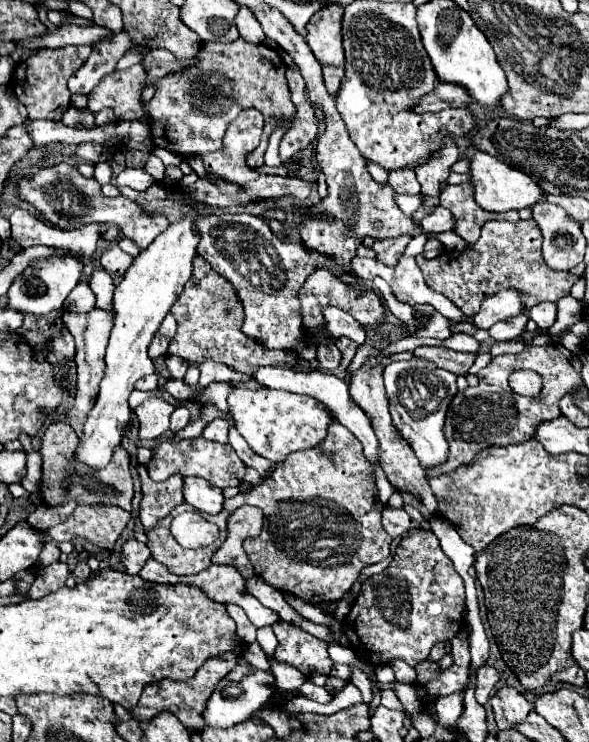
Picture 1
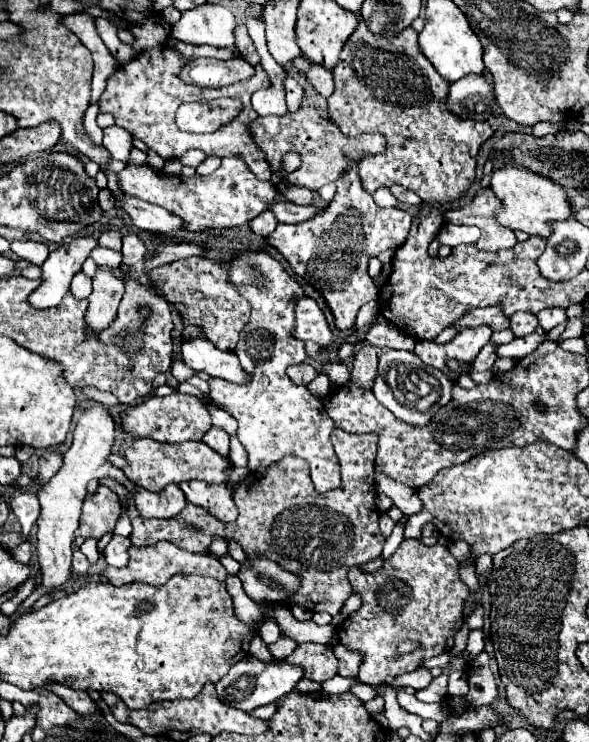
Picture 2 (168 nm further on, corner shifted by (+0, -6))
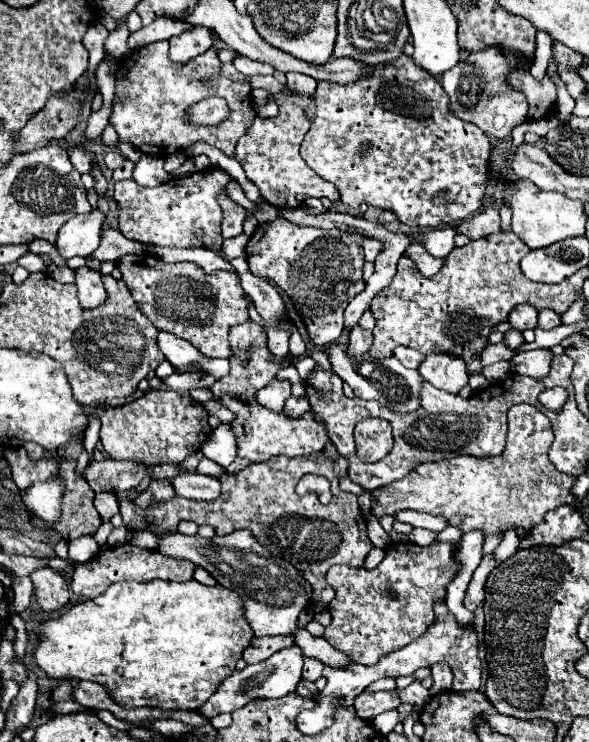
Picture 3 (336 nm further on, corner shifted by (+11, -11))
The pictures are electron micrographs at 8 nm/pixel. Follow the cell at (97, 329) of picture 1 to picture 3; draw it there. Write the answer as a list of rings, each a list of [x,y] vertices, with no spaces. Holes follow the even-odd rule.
[[[83,266],[77,270],[77,288],[79,288],[79,302],[83,308],[93,310],[107,302],[107,292],[101,282],[101,274]]]

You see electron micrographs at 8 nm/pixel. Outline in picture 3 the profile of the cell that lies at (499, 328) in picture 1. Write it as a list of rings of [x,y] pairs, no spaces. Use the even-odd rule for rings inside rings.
[[[519,304],[517,308],[513,308],[513,312],[509,314],[509,320],[511,328],[523,332],[527,328],[537,328],[537,310],[533,306],[527,306],[527,304]]]

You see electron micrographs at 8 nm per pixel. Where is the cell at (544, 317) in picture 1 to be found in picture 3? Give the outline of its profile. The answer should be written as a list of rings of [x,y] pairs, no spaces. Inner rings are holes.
[[[541,310],[541,312],[539,312],[539,328],[551,330],[551,328],[555,328],[555,326],[559,326],[559,324],[561,324],[559,314],[555,314],[555,312],[551,312],[551,310]]]

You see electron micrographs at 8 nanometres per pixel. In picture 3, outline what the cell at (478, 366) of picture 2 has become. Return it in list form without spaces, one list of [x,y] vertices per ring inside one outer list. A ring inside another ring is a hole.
[[[489,344],[483,352],[481,352],[481,364],[489,366],[495,364],[499,360],[511,360],[513,358],[513,350],[509,350],[505,344]]]

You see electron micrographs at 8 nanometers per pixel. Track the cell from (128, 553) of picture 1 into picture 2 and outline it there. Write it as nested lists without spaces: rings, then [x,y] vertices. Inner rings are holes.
[[[114,535],[112,541],[104,547],[104,559],[108,565],[112,567],[126,567],[128,565],[128,547],[130,547],[130,539],[128,537],[120,537]]]

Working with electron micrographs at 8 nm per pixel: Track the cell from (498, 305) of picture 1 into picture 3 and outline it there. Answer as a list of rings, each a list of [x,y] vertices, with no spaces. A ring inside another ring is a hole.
[[[429,352],[419,366],[419,372],[435,388],[453,394],[457,394],[469,380],[463,358],[449,352]]]

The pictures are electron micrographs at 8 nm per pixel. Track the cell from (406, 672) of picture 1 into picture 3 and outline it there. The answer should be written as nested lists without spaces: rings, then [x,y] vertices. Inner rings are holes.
[[[387,690],[387,692],[375,692],[375,694],[359,694],[355,698],[355,710],[359,716],[363,716],[363,720],[371,720],[377,714],[397,708],[401,704],[399,696],[395,690]]]

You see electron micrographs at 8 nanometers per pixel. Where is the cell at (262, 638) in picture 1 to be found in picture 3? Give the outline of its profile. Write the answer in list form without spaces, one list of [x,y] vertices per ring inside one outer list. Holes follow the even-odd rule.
[[[233,532],[229,536],[215,536],[213,540],[205,540],[201,536],[159,536],[159,552],[165,556],[177,556],[183,560],[193,560],[199,568],[205,568],[221,586],[237,592],[243,598],[245,606],[245,620],[249,622],[255,636],[295,636],[295,644],[309,656],[321,660],[327,666],[339,666],[343,662],[349,662],[349,658],[341,652],[337,652],[327,640],[313,638],[307,630],[299,628],[299,614],[307,606],[311,598],[311,588],[303,580],[303,576],[285,560],[273,558],[265,548],[253,540],[251,532]],[[295,614],[295,626],[293,618]],[[295,628],[295,630],[293,630]]]

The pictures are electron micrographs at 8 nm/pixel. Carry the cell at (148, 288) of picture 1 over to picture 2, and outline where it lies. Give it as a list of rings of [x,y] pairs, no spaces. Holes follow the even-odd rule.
[[[96,405],[78,419],[74,429],[72,447],[64,453],[64,465],[58,469],[58,473],[38,489],[38,501],[40,501],[40,515],[38,515],[38,563],[42,571],[42,585],[34,589],[32,593],[18,608],[17,614],[28,612],[34,603],[54,591],[64,587],[72,579],[72,543],[74,543],[74,531],[78,529],[80,509],[82,501],[86,497],[86,485],[92,479],[100,479],[106,475],[114,475],[114,479],[122,481],[122,484],[134,494],[136,487],[128,479],[124,479],[124,473],[118,467],[112,467],[108,463],[108,455],[114,445],[114,419],[108,413],[104,405]]]

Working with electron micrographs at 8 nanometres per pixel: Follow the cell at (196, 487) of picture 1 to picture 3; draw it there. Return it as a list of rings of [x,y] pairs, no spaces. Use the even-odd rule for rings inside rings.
[[[185,474],[177,476],[173,480],[175,494],[187,500],[197,500],[197,502],[213,502],[221,494],[221,484],[219,480],[213,480],[211,476],[201,476],[201,474]]]

